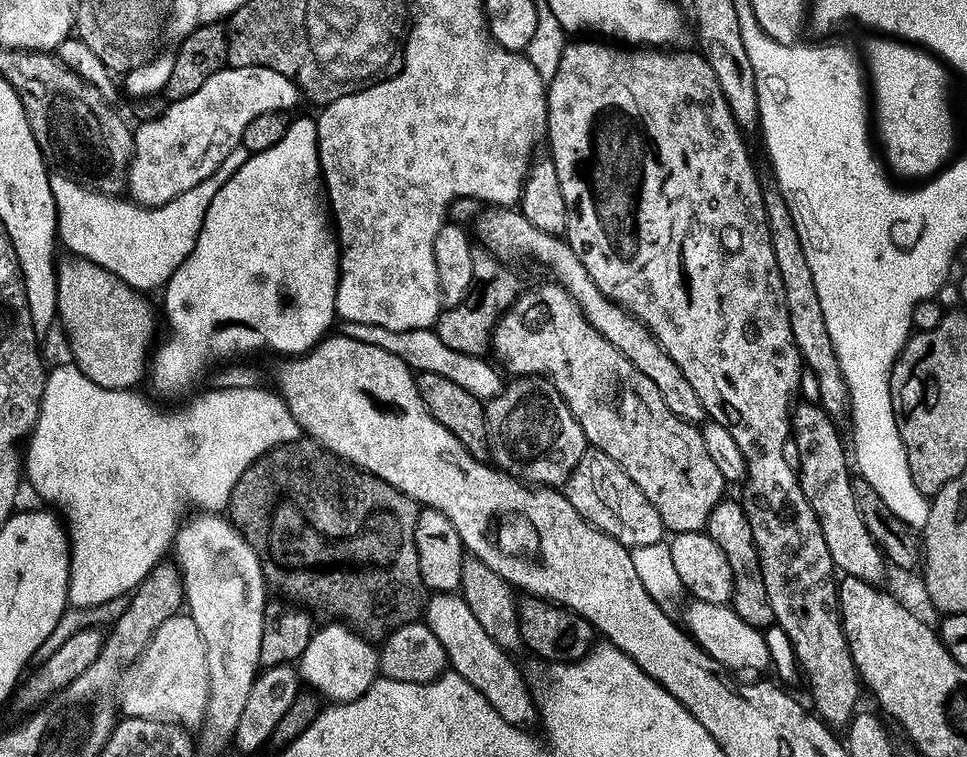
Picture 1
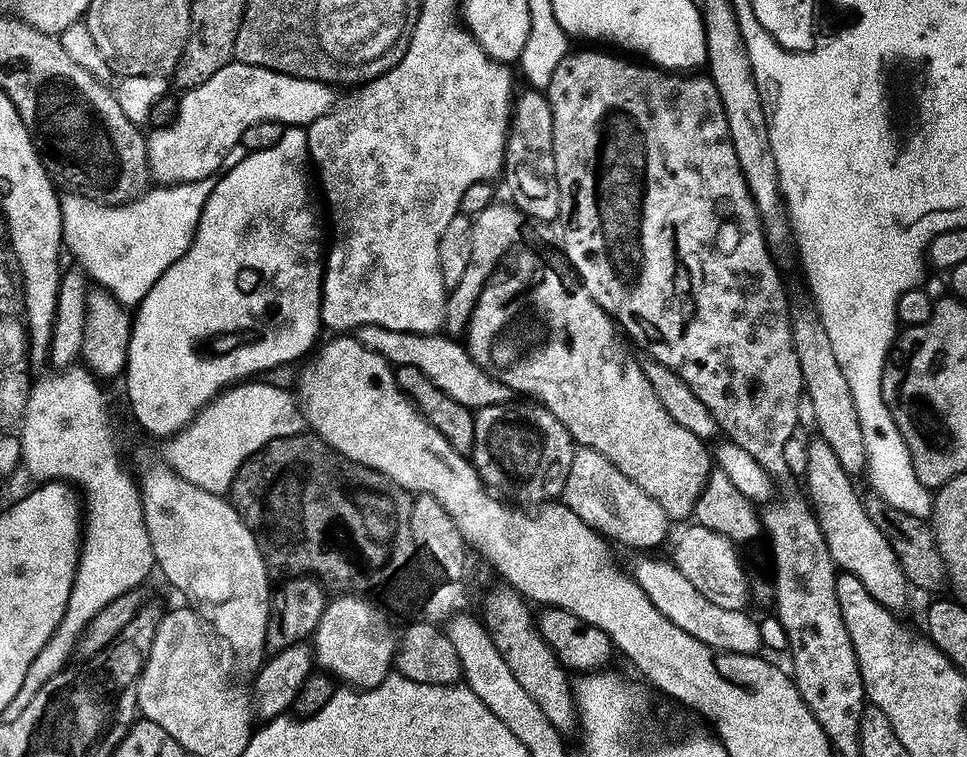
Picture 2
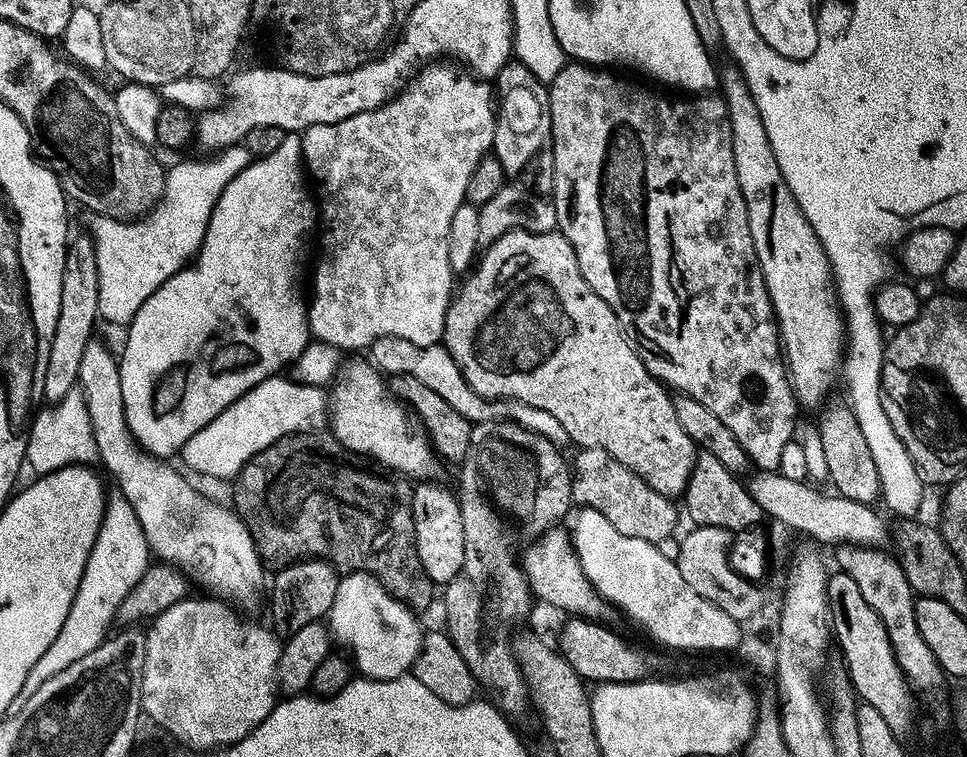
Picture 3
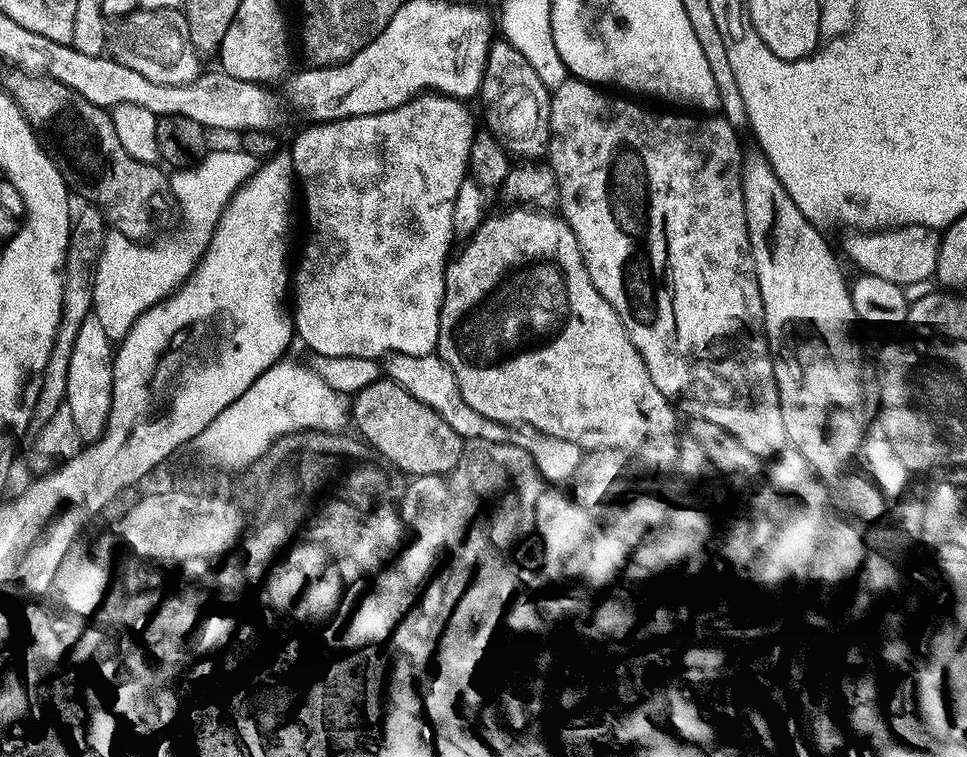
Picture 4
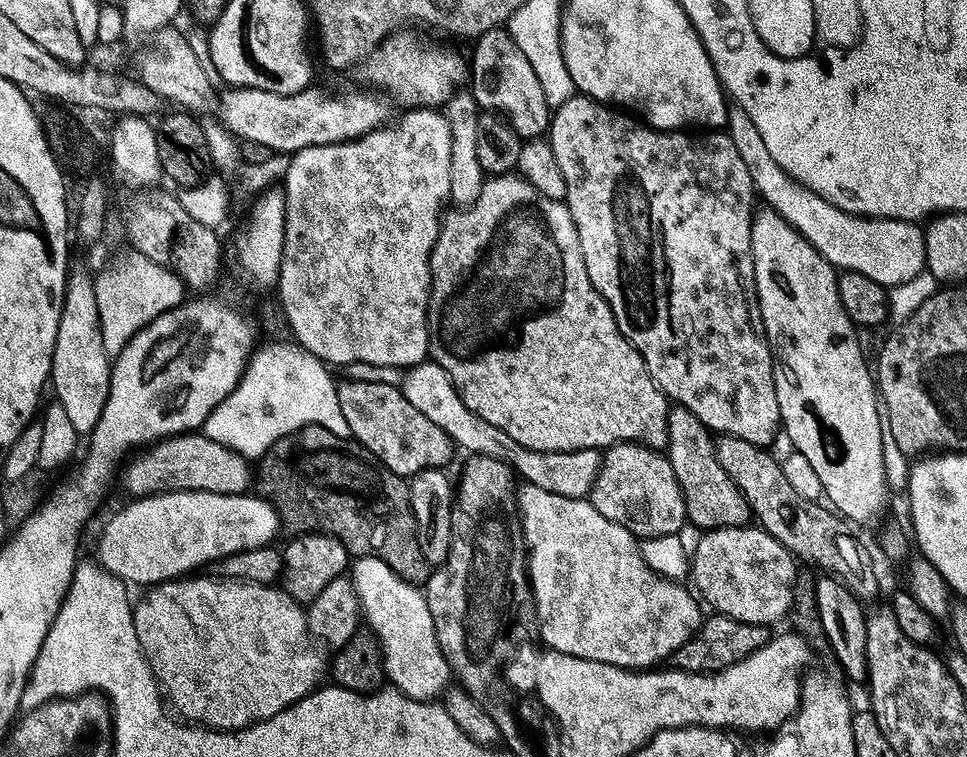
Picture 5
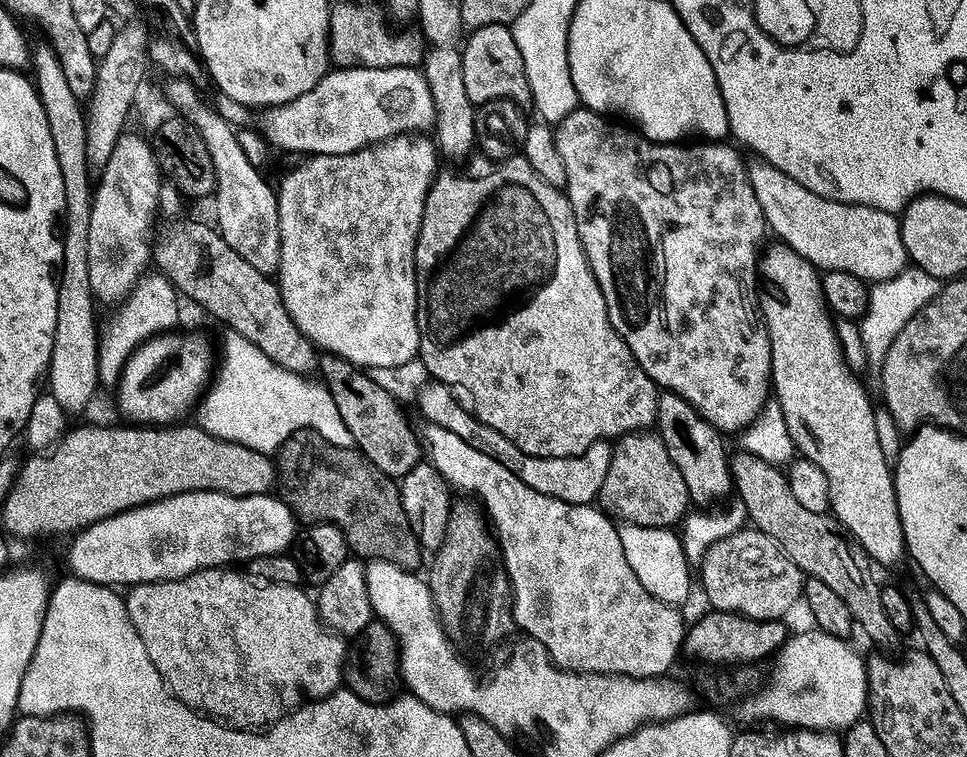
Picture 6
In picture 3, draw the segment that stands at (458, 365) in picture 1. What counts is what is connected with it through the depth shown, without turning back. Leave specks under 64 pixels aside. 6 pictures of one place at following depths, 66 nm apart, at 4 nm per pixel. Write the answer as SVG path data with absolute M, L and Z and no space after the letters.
M383 336L370 345L371 352L371 363L375 364L381 373L387 374L389 377L414 374L414 378L418 378L418 382L430 386L430 390L434 390L434 394L438 394L438 398L446 398L446 402L450 402L450 406L454 406L454 410L458 410L458 414L462 414L473 424L490 421L514 421L528 431L538 433L542 437L548 437L554 443L564 444L569 441L565 427L548 410L540 410L530 406L529 403L522 402L521 399L505 397L502 400L490 401L478 395L468 385L462 370L443 343L414 346L414 342L406 342L406 338Z

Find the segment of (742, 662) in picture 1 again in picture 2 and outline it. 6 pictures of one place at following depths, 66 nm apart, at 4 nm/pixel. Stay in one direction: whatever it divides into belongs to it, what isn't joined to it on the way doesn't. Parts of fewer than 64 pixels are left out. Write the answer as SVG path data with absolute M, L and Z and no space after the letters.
M640 560L634 571L636 585L648 595L650 602L661 614L674 626L698 638L698 642L710 646L717 653L737 652L741 658L747 658L761 651L758 623L747 616L747 611L722 610L722 606L714 606L710 598L698 594L698 590L686 582L675 563L665 560Z

